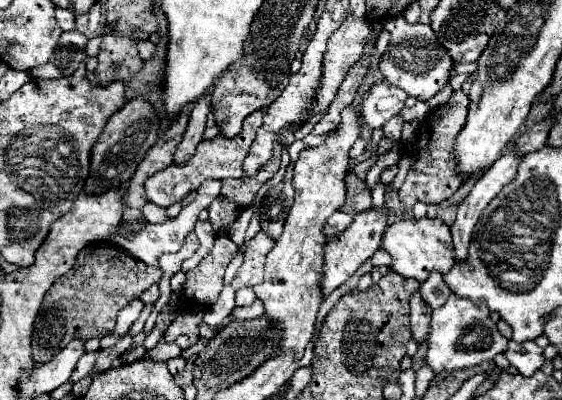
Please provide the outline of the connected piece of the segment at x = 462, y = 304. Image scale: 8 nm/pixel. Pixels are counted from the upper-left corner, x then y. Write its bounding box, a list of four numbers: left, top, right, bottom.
[427,296,507,372]

